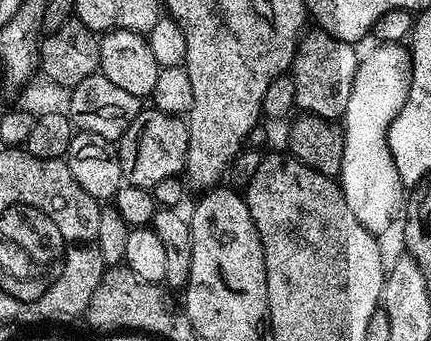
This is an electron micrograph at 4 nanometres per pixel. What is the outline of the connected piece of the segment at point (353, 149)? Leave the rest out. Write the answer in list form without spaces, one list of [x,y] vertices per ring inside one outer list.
[[[400,42],[374,47],[372,53],[363,53],[358,58],[347,111],[341,118],[344,149],[338,180],[355,219],[374,236],[383,237],[396,219],[398,222],[407,201],[405,182],[391,155],[389,129],[410,94],[413,61],[412,52]]]

